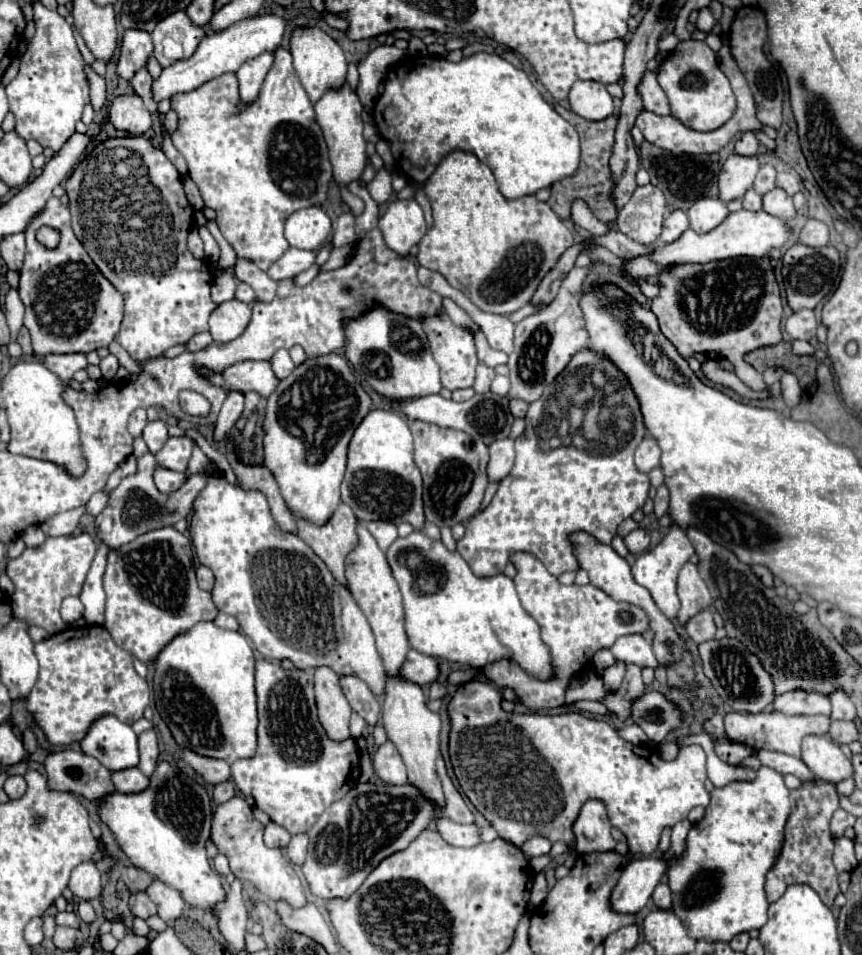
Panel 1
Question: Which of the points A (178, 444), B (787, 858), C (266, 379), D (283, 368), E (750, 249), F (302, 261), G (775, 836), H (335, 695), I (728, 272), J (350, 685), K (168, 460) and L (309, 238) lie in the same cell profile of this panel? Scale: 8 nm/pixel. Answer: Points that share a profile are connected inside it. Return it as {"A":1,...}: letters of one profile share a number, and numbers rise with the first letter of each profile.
{"A":1,"B":2,"C":3,"D":4,"E":5,"F":6,"G":7,"H":8,"I":9,"J":10,"K":1,"L":11}

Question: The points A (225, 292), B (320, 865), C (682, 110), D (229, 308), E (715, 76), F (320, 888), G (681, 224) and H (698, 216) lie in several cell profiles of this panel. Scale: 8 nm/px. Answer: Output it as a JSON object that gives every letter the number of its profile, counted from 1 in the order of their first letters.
{"A":1,"B":2,"C":3,"D":4,"E":3,"F":2,"G":5,"H":6}

